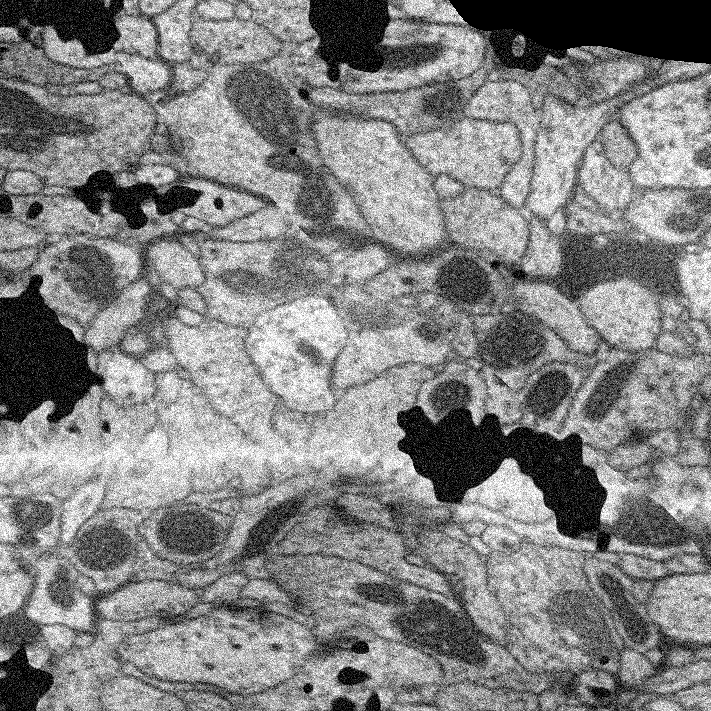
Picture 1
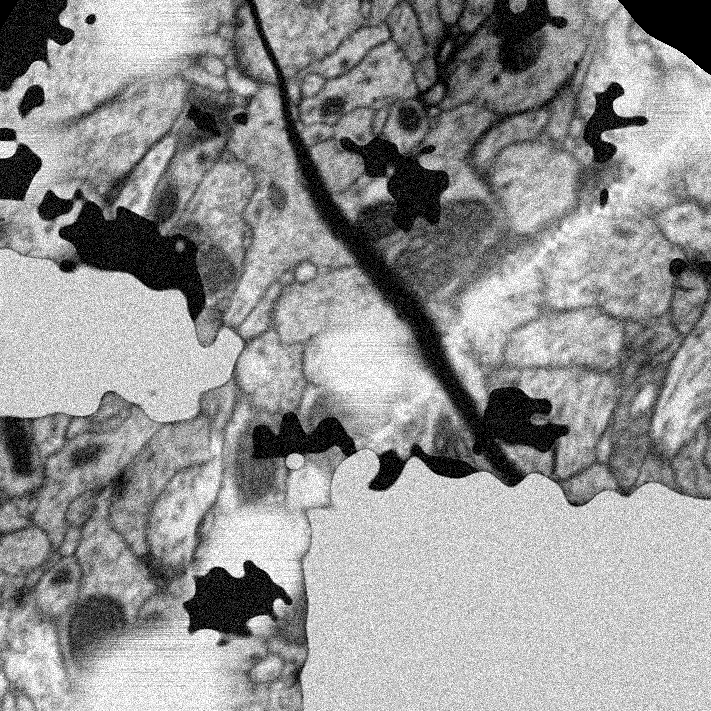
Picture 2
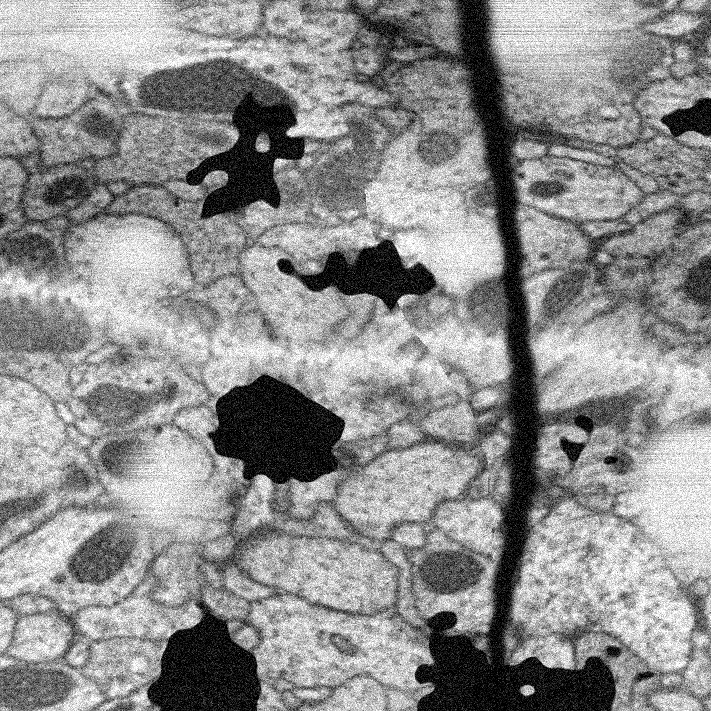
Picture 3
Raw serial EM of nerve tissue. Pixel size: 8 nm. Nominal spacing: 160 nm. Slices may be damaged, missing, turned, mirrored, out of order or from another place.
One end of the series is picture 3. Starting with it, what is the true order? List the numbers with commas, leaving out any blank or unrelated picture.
3, 2, 1

